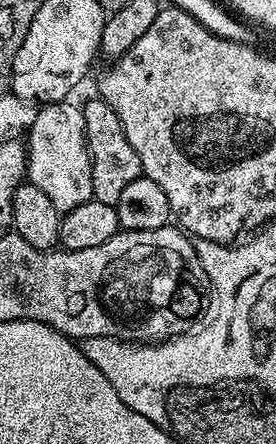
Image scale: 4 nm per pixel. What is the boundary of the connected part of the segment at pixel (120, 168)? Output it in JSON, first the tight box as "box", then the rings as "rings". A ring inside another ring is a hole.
{"box":[82,96,143,206],"rings":[[[92,96],[88,102],[82,103],[85,116],[85,132],[87,133],[87,147],[91,153],[91,167],[93,168],[93,199],[101,204],[114,206],[117,200],[121,200],[121,192],[125,187],[133,184],[143,174],[141,156],[133,152],[133,144],[129,144],[129,136],[125,136],[125,128],[121,128],[121,120],[117,120],[117,112],[105,101],[104,98]]]}

